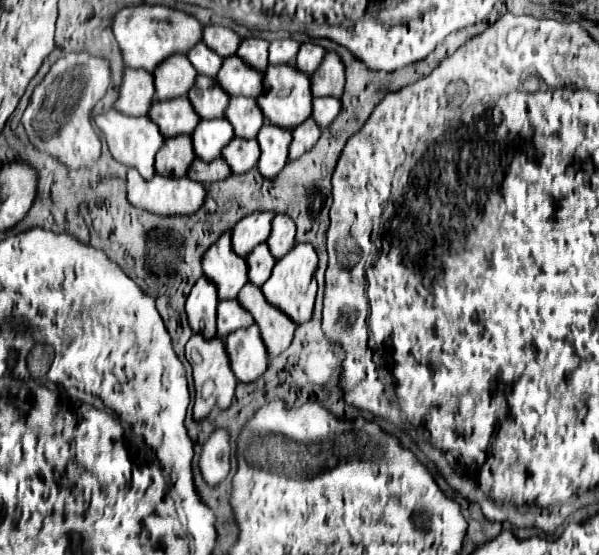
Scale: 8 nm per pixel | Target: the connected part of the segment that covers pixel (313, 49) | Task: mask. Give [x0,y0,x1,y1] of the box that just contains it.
[297,43,325,75]

